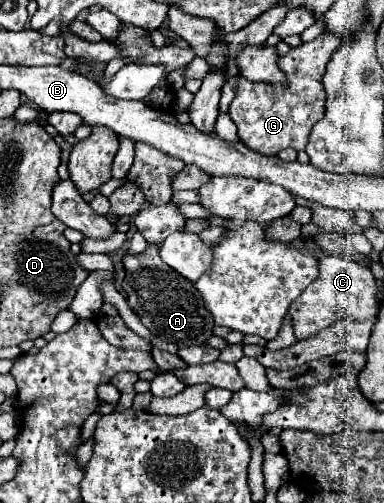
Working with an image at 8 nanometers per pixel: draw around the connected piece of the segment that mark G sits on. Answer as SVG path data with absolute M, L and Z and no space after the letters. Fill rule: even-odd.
M323 32L313 42L301 44L289 54L281 56L281 70L285 70L287 74L289 88L263 82L249 82L241 78L237 96L229 106L229 116L237 124L237 134L241 142L249 146L249 150L265 156L277 156L277 152L283 148L305 150L313 124L319 122L325 112L325 90L321 78L333 50L339 44L341 44L339 36Z

